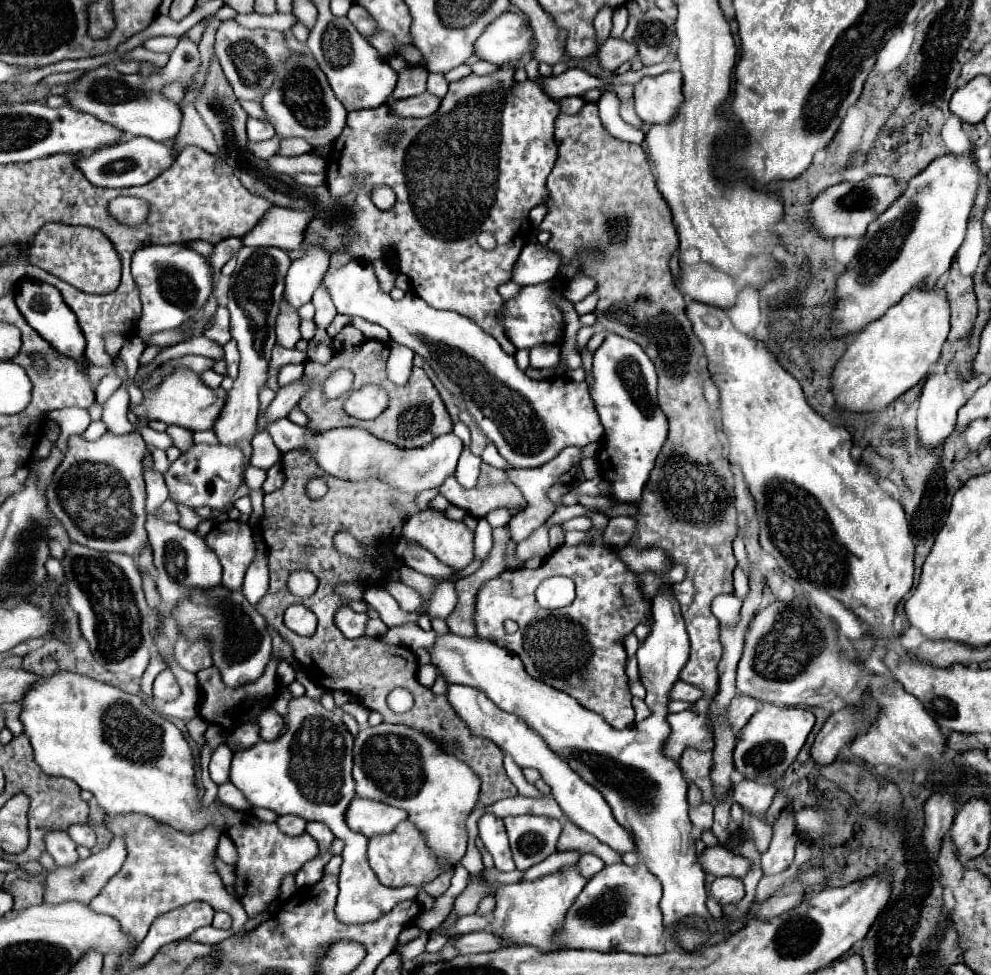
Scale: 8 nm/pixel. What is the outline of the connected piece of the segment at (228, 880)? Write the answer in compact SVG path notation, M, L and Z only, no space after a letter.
M216 859L216 867L218 867L218 873L220 873L220 877L222 877L222 883L224 883L226 887L232 887L232 885L236 883L234 867L232 867L232 865L226 865L226 863L220 861L220 859Z

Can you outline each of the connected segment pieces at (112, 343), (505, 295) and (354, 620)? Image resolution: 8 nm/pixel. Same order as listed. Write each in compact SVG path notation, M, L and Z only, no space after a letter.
M110 331L110 333L104 335L104 339L106 339L106 353L112 355L112 357L118 355L118 351L120 351L120 347L124 343L124 337L120 333L116 333L116 331Z
M508 281L508 283L504 283L499 287L499 293L504 301L508 301L510 299L514 299L518 293L520 293L520 285L516 285L516 283L512 283L512 281Z
M342 605L338 609L338 613L334 615L336 625L340 627L340 631L344 633L344 637L348 639L358 639L366 633L366 623L368 623L368 615L364 613L356 613L352 611L348 605Z

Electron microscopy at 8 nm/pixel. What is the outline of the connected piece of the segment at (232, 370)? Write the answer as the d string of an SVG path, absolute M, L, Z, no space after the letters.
M230 339L226 345L224 345L224 353L226 353L226 363L228 363L228 375L234 379L238 375L238 349L236 349L236 343L234 339Z

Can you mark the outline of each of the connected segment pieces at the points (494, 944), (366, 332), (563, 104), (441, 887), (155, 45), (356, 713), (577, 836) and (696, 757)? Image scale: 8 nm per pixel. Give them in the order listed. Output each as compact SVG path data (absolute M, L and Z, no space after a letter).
M482 929L482 931L472 931L472 933L466 933L466 935L456 937L454 939L454 947L462 955L466 955L466 953L488 953L488 951L494 951L494 949L504 947L504 943L492 931Z
M352 317L350 325L356 327L358 331L362 331L362 335L364 335L366 339L378 339L378 341L384 341L384 343L390 339L390 337L388 337L388 331L386 331L384 327L376 325L376 323L370 323L370 321L362 319L362 317Z
M564 97L560 101L560 109L564 113L580 113L582 111L582 97Z
M454 869L452 871L447 871L443 873L440 877L437 877L434 881L430 883L426 883L422 886L422 890L426 891L429 895L437 898L442 895L450 886L450 880L454 873Z
M150 37L142 45L150 51L172 51L176 47L176 37Z
M348 703L348 705L344 705L342 707L344 711L348 711L356 721L358 721L358 725L366 725L368 723L368 715L370 715L370 711L362 705L362 703Z
M564 821L564 829L558 839L558 851L580 851L580 853L594 853L598 855L606 865L620 863L620 855L612 851L608 845L600 843L594 835L578 829L572 821Z
M686 747L680 757L680 769L688 781L694 781L704 793L704 801L714 803L710 799L710 753L698 751L694 747Z

